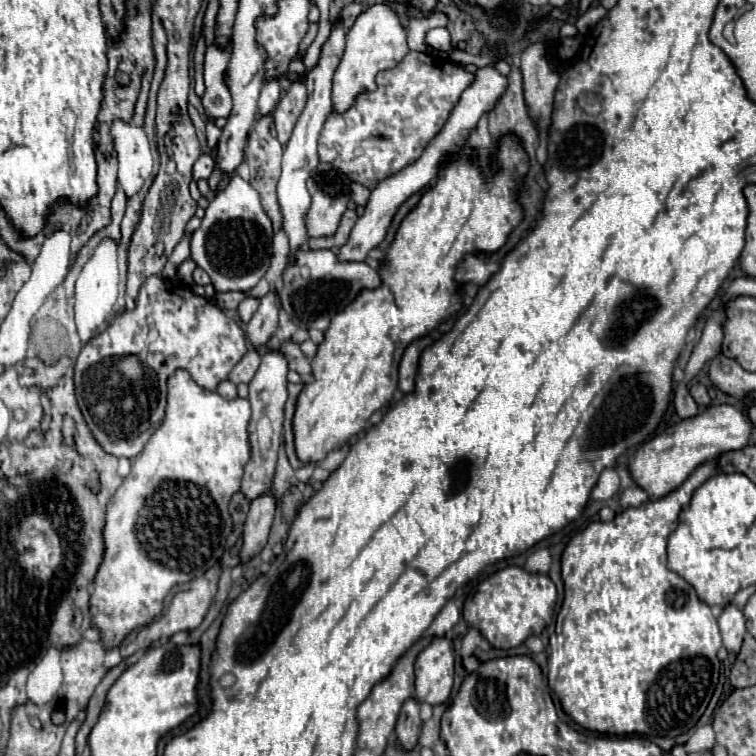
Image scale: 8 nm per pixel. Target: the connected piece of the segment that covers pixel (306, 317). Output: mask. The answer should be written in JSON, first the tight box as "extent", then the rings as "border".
{"extent":[279,250,381,332],"border":[[[297,250],[293,254],[293,260],[287,262],[283,274],[281,274],[281,290],[279,290],[279,308],[283,308],[295,326],[299,328],[317,328],[321,332],[327,330],[331,318],[341,312],[345,306],[349,306],[359,290],[363,288],[377,288],[381,284],[381,276],[377,270],[367,266],[365,262],[339,262],[337,256],[331,250]]]}

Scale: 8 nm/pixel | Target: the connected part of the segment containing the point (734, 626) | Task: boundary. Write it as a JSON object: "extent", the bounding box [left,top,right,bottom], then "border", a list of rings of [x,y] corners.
{"extent":[717,604,747,654],"border":[[[729,604],[723,608],[717,622],[719,622],[721,636],[723,636],[723,646],[727,648],[729,654],[737,654],[737,650],[741,650],[741,642],[747,634],[743,612],[737,610],[733,604]]]}

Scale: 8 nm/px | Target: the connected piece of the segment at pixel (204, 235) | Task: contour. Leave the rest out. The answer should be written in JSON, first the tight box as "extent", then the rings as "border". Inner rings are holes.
{"extent":[191,176,273,292],"border":[[[231,176],[229,184],[209,202],[201,226],[191,234],[193,262],[209,274],[217,292],[245,292],[265,276],[271,252],[273,226],[261,206],[261,196],[241,176]]]}

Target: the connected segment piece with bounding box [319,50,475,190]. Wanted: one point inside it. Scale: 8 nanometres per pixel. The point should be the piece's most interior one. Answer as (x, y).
(386, 130)

